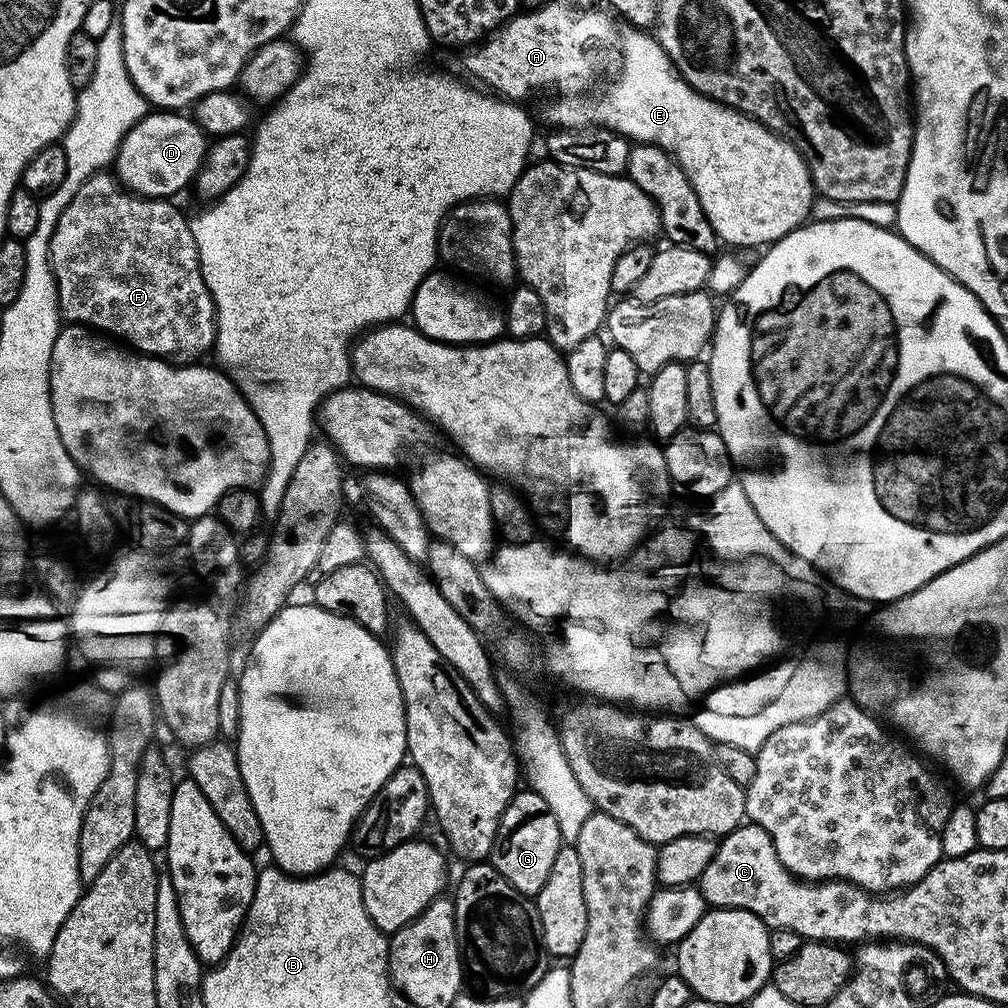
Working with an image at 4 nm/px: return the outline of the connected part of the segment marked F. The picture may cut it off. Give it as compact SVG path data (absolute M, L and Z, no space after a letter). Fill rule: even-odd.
M111 171L95 172L78 186L78 194L70 198L70 206L62 210L50 238L50 262L58 288L60 314L69 325L107 334L146 356L190 364L213 351L216 307L202 278L189 217L184 217L172 204L175 203L168 198L150 200L129 192Z

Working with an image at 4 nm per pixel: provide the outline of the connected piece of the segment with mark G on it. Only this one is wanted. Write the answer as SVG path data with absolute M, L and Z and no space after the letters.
M520 790L502 814L490 862L498 870L498 874L502 874L502 878L506 878L510 886L514 886L514 890L535 897L550 875L550 866L554 866L554 858L560 847L562 841L558 822L548 804L537 792Z

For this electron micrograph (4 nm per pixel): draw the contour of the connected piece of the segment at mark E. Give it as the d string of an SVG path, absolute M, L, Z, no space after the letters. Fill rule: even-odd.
M625 27L618 36L618 52L624 57L620 60L620 81L612 84L605 90L601 96L592 96L588 94L564 94L556 100L548 109L545 110L544 116L556 128L609 128L611 132L616 132L620 136L627 136L629 141L639 142L642 144L653 144L658 146L664 152L671 152L673 160L680 165L680 168L686 174L694 194L698 194L698 202L702 202L704 217L710 222L712 229L716 231L717 237L728 244L737 244L740 248L756 248L759 244L771 246L776 241L782 239L786 234L790 234L794 229L801 227L809 219L814 203L814 189L812 179L808 173L806 162L800 156L800 151L793 144L785 140L784 137L776 135L765 124L759 124L752 117L736 111L734 108L727 108L726 105L720 104L717 100L712 100L709 96L703 96L698 90L694 90L687 82L680 77L680 72L672 65L672 59L662 50L662 46L656 40L655 35L647 31Z

